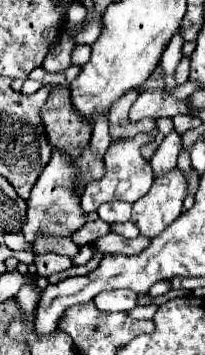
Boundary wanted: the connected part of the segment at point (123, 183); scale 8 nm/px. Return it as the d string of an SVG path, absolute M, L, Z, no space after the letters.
M136 134L134 138L122 138L108 146L104 154L104 176L98 182L92 182L82 192L82 208L86 212L96 212L100 204L110 200L124 200L124 202L136 202L140 196L144 196L152 186L152 166L150 158L142 156L142 146L150 144L154 138L150 134Z

